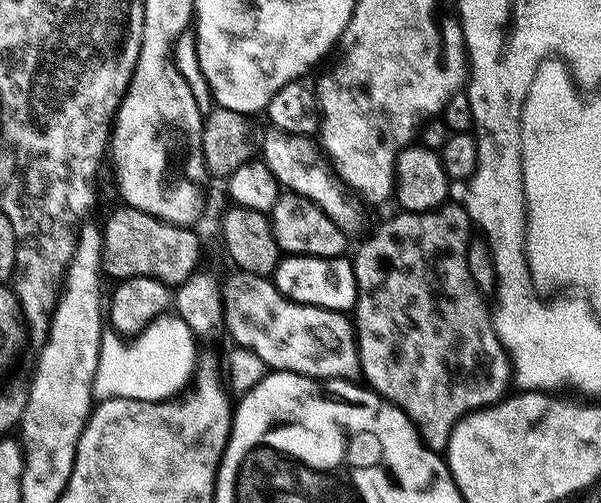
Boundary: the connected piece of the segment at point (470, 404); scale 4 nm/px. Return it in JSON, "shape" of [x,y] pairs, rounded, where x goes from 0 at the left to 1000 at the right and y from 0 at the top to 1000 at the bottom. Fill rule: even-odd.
{"shape":[[[740,402],[735,412],[724,414],[719,421],[676,421],[671,417],[661,419],[661,429],[652,429],[599,495],[594,497],[592,509],[586,517],[586,535],[592,547],[592,610],[589,614],[589,662],[592,666],[592,696],[599,706],[599,736],[607,755],[611,769],[617,771],[619,777],[627,779],[632,787],[639,789],[641,795],[646,795],[656,807],[662,807],[667,815],[677,823],[682,831],[682,839],[696,855],[696,863],[702,871],[702,879],[715,895],[730,899],[734,903],[744,901],[745,881],[749,879],[749,863],[755,855],[755,847],[764,835],[770,833],[772,827],[780,827],[785,819],[797,817],[799,811],[812,811],[819,803],[829,803],[834,795],[840,793],[847,785],[849,773],[845,773],[845,763],[849,771],[849,718],[845,714],[845,700],[832,686],[832,674],[825,662],[825,648],[822,642],[820,622],[815,618],[814,606],[812,612],[809,606],[809,590],[795,577],[795,569],[789,569],[789,553],[782,553],[782,529],[777,521],[779,489],[782,479],[787,475],[785,461],[789,463],[789,447],[785,435],[779,429],[779,419],[774,417],[770,404],[759,402]]]}

